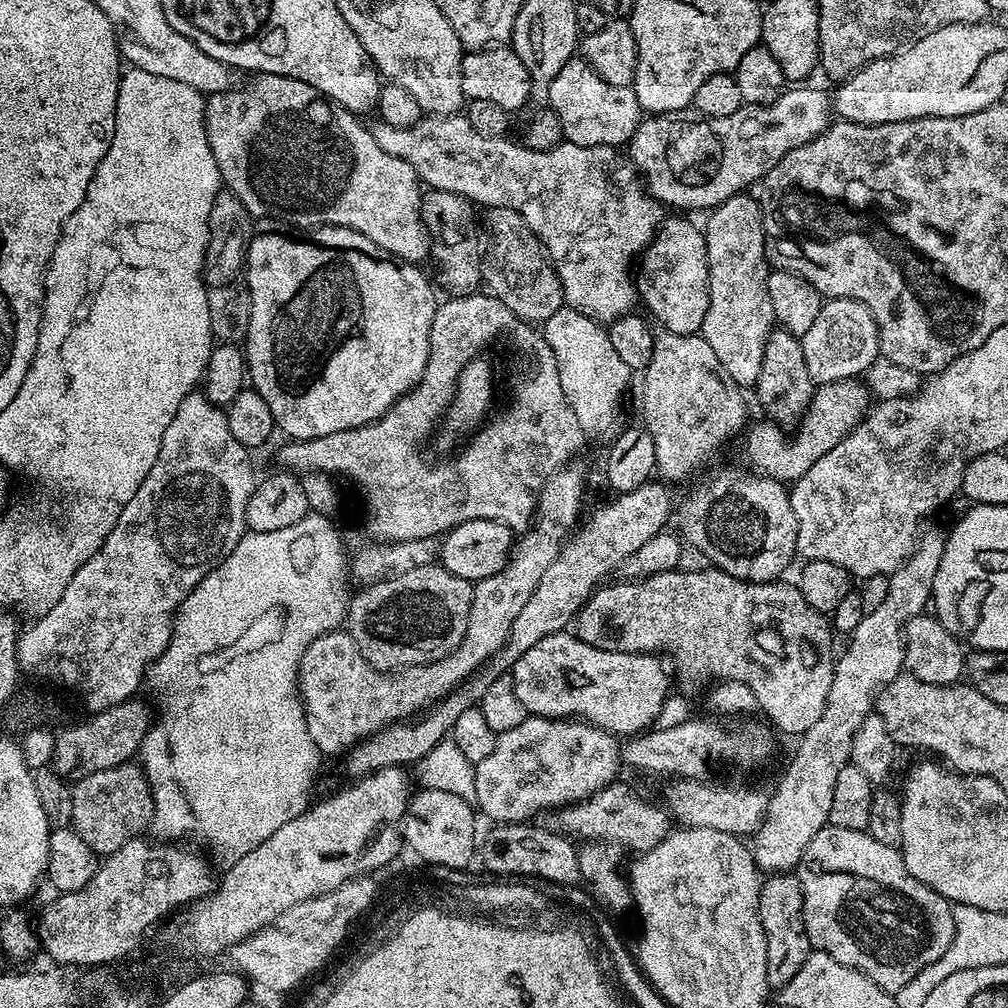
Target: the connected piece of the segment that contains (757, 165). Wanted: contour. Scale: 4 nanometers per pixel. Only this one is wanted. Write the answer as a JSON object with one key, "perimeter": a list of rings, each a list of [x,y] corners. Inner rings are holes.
{"perimeter":[[[792,86],[785,90],[781,96],[775,100],[772,104],[750,104],[740,109],[740,111],[734,113],[730,118],[718,118],[717,120],[711,118],[696,118],[693,124],[684,124],[676,133],[671,136],[668,132],[660,132],[656,136],[656,124],[655,119],[644,118],[641,119],[638,130],[632,135],[630,143],[627,145],[626,151],[632,155],[632,160],[636,163],[636,168],[638,171],[644,175],[644,180],[648,185],[646,185],[646,191],[649,196],[659,200],[661,204],[667,206],[672,210],[684,210],[680,208],[705,208],[705,210],[711,210],[717,208],[722,202],[726,202],[726,198],[731,196],[741,195],[752,183],[763,181],[764,175],[766,175],[770,170],[774,170],[774,166],[778,166],[778,162],[786,154],[790,154],[790,150],[798,150],[798,146],[803,144],[808,144],[811,142],[815,136],[820,136],[823,132],[828,131],[830,125],[834,120],[834,104],[828,96],[820,88],[804,88],[808,86]]]}

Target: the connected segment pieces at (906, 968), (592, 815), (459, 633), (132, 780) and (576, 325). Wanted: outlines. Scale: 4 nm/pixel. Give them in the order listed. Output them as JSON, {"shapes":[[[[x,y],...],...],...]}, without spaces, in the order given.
{"shapes":[[[[831,826],[818,830],[818,834],[814,834],[814,838],[810,838],[810,846],[806,846],[806,850],[802,854],[798,865],[798,875],[802,886],[802,898],[804,899],[804,905],[802,906],[804,929],[813,949],[830,954],[830,958],[834,958],[834,962],[842,962],[842,966],[850,966],[854,970],[866,974],[866,978],[873,980],[882,990],[893,994],[900,992],[902,986],[906,986],[906,982],[910,982],[910,978],[919,976],[925,970],[931,969],[932,963],[946,952],[954,938],[953,905],[934,890],[930,890],[930,886],[918,882],[918,878],[914,878],[914,874],[910,874],[910,870],[906,870],[906,862],[900,857],[897,849],[875,841],[867,831],[859,832],[858,830],[846,830],[845,828],[833,828]]],[[[620,783],[607,784],[605,788],[600,789],[586,800],[555,809],[554,816],[556,816],[557,824],[555,827],[563,835],[575,838],[580,842],[609,840],[625,849],[640,850],[645,846],[657,844],[659,840],[666,839],[670,831],[669,813],[663,807],[660,809],[658,805],[643,800],[638,793],[631,792],[626,785]]],[[[439,563],[424,564],[409,572],[392,575],[389,580],[369,583],[360,593],[348,601],[346,617],[347,631],[352,633],[358,650],[368,659],[369,664],[381,670],[403,670],[419,664],[429,664],[450,654],[460,645],[468,629],[473,585],[450,574]]],[[[136,762],[119,764],[79,777],[72,789],[72,797],[71,827],[98,854],[113,852],[126,842],[137,839],[143,833],[140,831],[143,828],[145,831],[152,821],[152,787],[144,777],[143,767]]],[[[565,306],[543,321],[542,334],[550,350],[554,350],[558,378],[562,382],[566,402],[570,402],[574,414],[578,414],[578,422],[585,433],[606,431],[620,412],[620,399],[628,388],[630,376],[626,362],[622,362],[622,358],[618,358],[618,353],[614,351],[614,346],[610,346],[607,331],[576,308]]]]}

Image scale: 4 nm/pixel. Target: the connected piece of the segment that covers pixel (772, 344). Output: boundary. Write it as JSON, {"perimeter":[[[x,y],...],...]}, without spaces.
{"perimeter":[[[777,327],[768,335],[764,343],[764,357],[754,377],[756,392],[760,395],[760,404],[771,423],[785,430],[792,430],[799,425],[803,416],[808,413],[814,381],[810,378],[810,370],[806,370],[806,358],[802,354],[800,337]]]}

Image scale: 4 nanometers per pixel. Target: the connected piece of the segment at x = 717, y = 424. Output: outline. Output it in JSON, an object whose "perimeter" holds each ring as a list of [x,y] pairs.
{"perimeter":[[[662,327],[653,329],[654,351],[650,366],[642,376],[642,424],[654,438],[657,473],[665,481],[680,480],[692,470],[698,469],[712,454],[716,453],[728,440],[739,437],[747,427],[748,410],[737,379],[726,370],[718,358],[717,351],[699,333],[675,334]]]}

